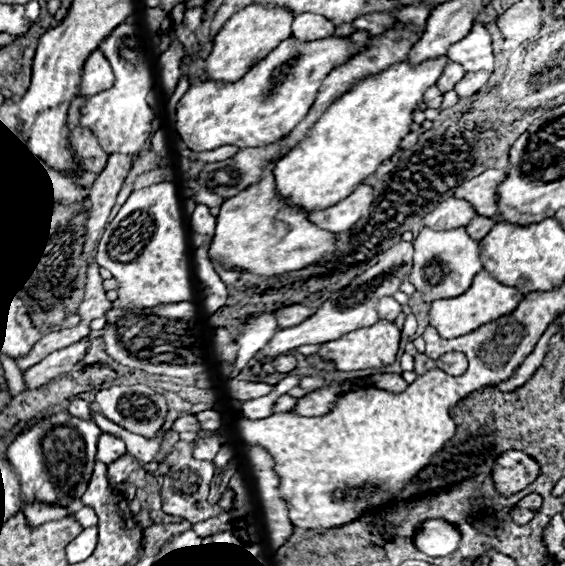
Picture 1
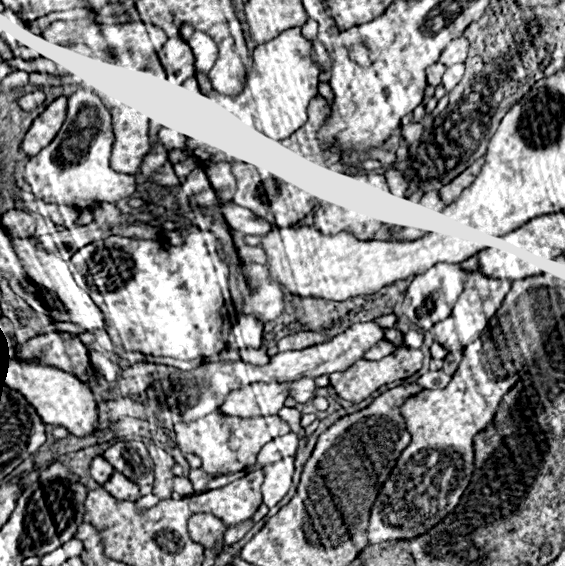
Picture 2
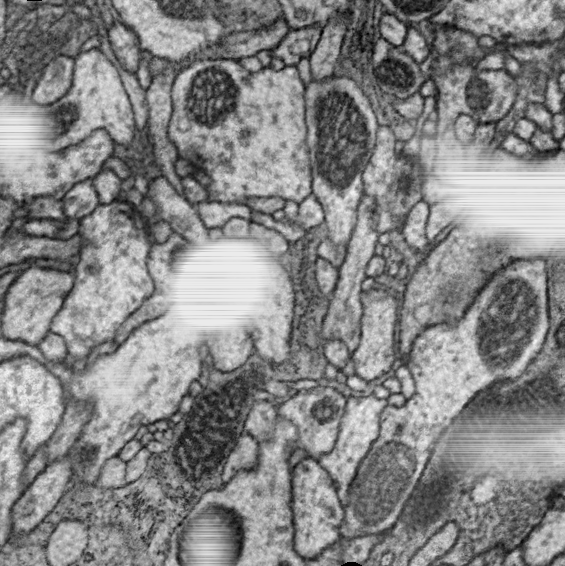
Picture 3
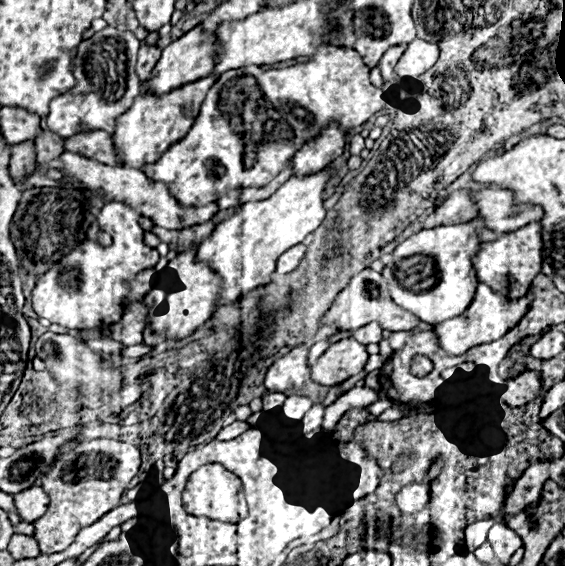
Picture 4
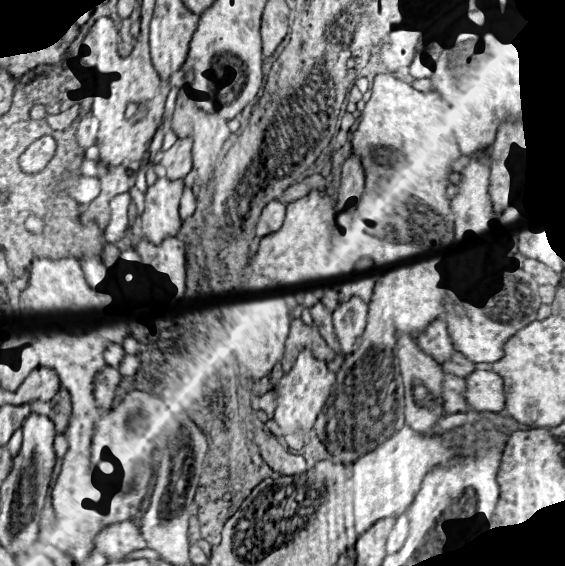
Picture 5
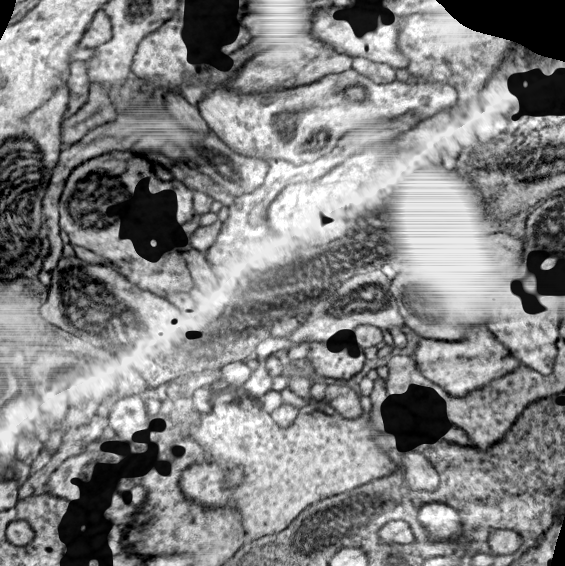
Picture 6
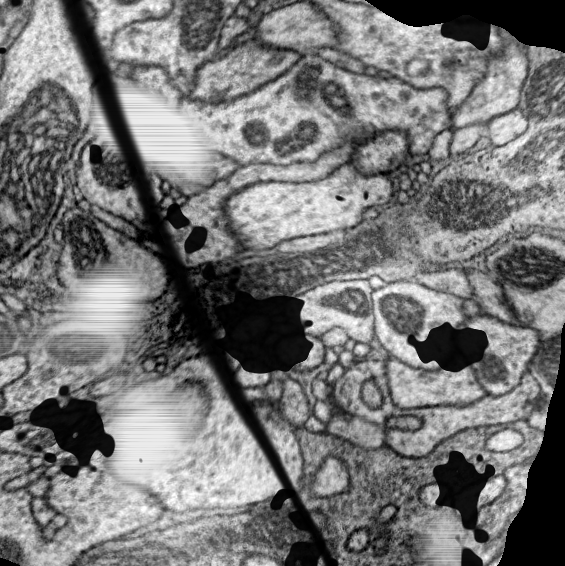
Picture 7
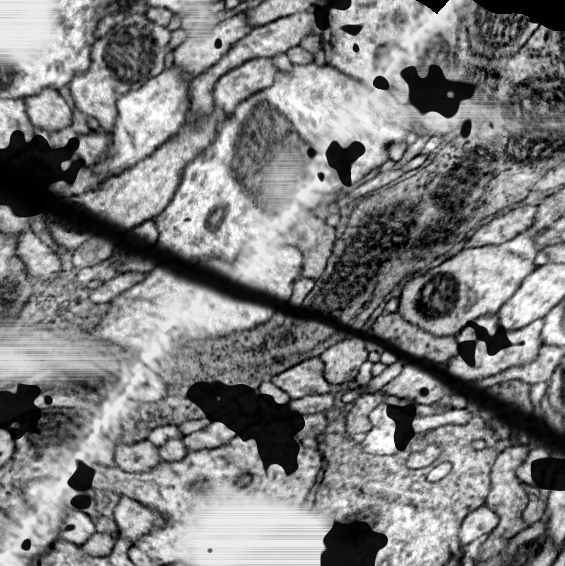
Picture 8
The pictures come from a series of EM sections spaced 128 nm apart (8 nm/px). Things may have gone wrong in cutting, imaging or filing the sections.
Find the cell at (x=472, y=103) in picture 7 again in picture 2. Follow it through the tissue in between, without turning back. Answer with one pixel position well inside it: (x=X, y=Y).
(x=454, y=54)

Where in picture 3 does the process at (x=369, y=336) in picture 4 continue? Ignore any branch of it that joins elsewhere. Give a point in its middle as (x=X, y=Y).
(x=337, y=353)

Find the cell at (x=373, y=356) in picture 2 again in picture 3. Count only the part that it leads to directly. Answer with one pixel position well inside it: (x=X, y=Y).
(x=344, y=320)

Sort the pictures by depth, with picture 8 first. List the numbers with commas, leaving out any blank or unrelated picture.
8, 5, 4, 7, 6, 1, 3, 2

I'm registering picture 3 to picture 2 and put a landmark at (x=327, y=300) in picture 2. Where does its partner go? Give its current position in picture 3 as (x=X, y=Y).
(x=294, y=305)

